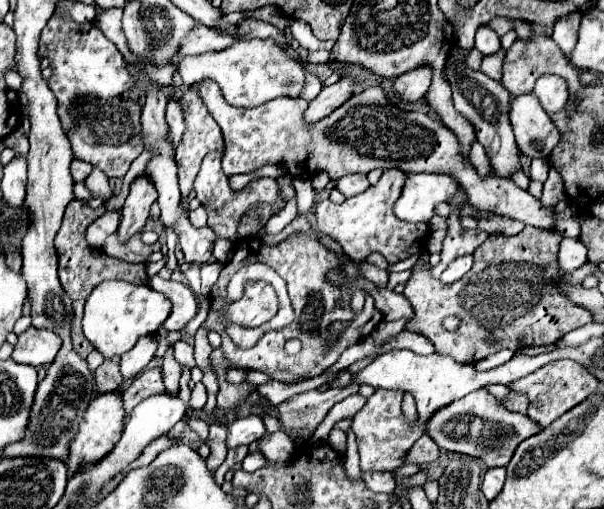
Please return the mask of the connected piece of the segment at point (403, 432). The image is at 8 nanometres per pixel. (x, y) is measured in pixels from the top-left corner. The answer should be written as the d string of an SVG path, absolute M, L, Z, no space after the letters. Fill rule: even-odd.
M377 388L367 398L367 404L353 418L351 428L359 442L361 468L367 472L393 472L403 464L403 456L413 446L413 442L419 440L419 436L423 436L423 424L419 424L419 420L415 420L415 424L407 424L407 420L403 420L401 398L403 390Z

